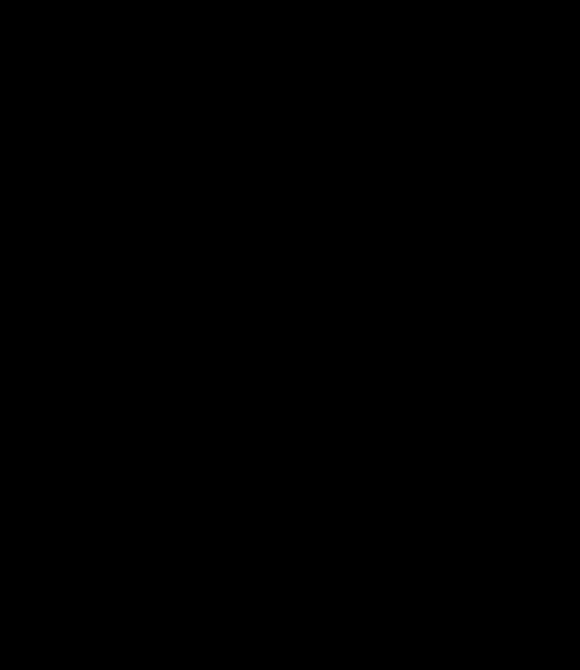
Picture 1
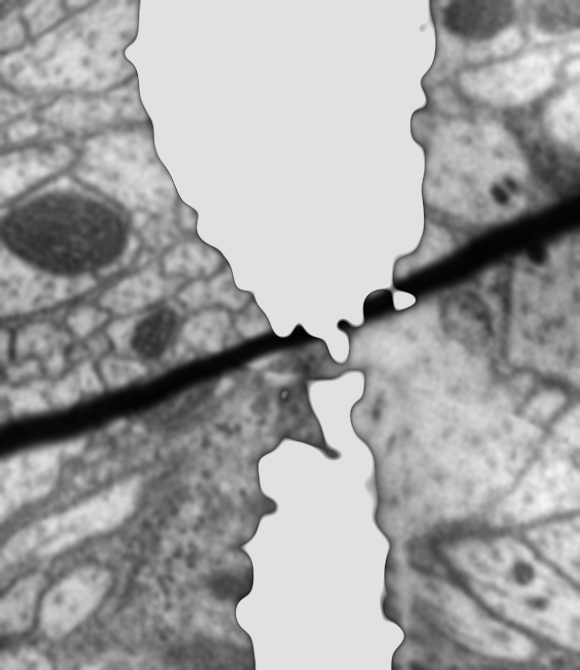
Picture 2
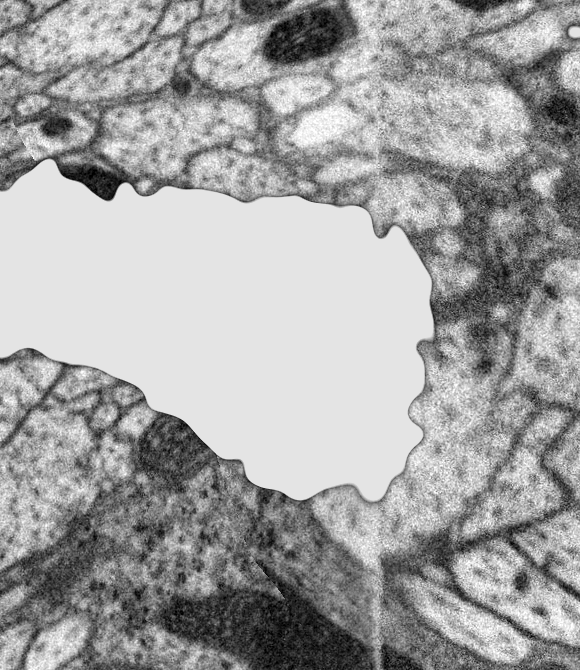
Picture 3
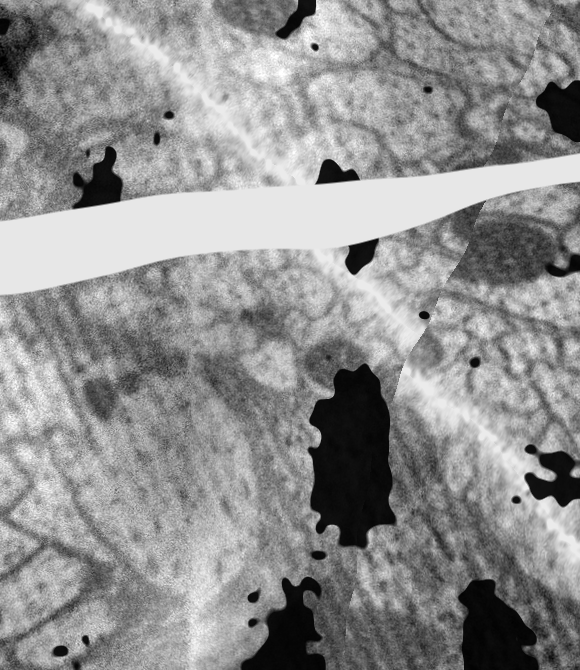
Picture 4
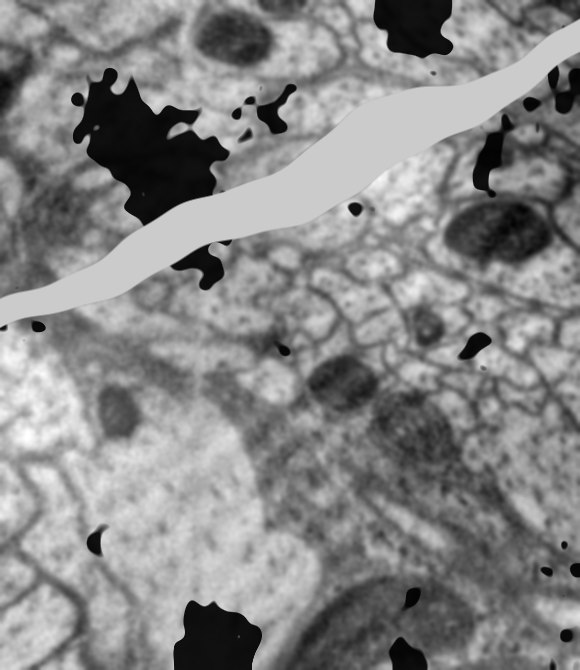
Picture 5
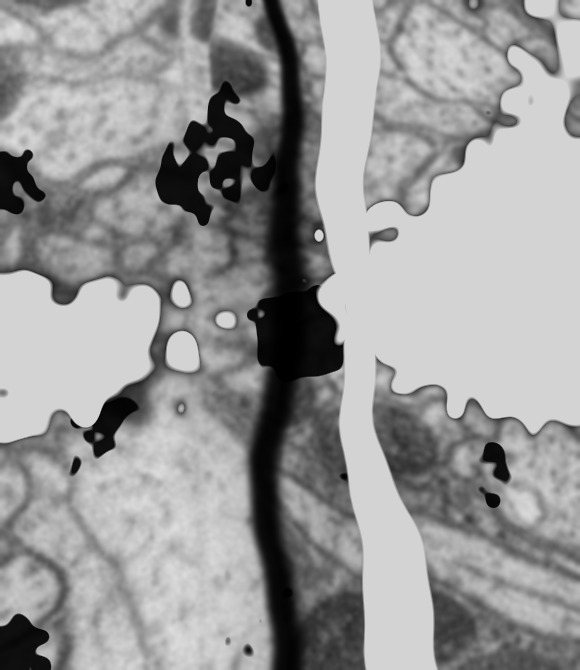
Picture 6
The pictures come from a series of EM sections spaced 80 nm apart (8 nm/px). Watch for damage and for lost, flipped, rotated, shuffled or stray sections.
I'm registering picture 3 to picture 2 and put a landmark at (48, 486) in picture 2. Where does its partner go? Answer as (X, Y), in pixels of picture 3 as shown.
(55, 536)

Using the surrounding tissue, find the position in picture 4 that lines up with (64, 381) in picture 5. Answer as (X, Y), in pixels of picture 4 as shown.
(63, 384)

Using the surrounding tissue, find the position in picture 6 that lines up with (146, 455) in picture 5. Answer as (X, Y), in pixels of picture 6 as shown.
(138, 423)

